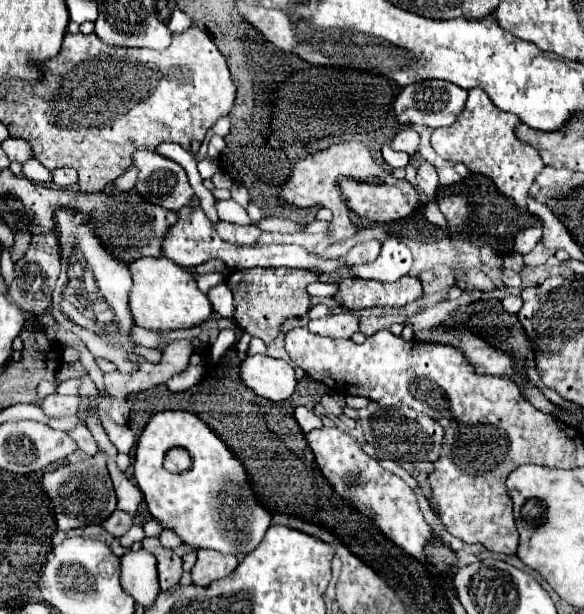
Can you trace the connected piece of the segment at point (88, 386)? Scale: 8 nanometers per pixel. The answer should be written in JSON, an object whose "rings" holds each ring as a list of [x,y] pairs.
{"rings":[[[86,374],[86,376],[80,376],[80,380],[82,380],[82,386],[80,386],[80,396],[86,396],[86,398],[90,400],[90,404],[95,406],[99,391],[96,390],[94,382],[90,380],[90,376],[88,376],[88,374]]]}

